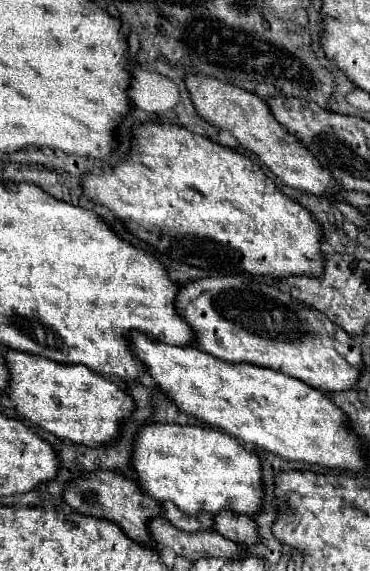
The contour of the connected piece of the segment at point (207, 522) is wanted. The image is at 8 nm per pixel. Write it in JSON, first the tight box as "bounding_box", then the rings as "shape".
{"bounding_box":[163,503,215,531],"shape":[[[163,503],[165,509],[165,519],[169,519],[175,527],[183,529],[183,531],[205,531],[205,529],[213,529],[215,517],[203,513],[203,517],[191,517],[187,513],[183,513],[177,505],[171,503]]]}

